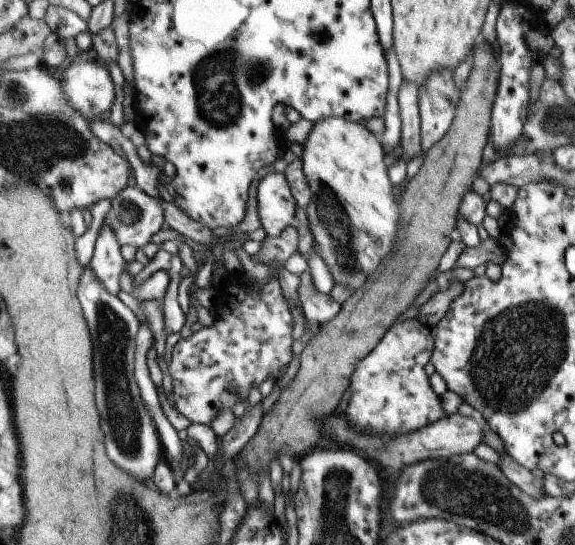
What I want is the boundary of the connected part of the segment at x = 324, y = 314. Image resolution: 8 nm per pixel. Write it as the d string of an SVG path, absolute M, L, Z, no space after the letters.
M305 269L299 277L300 284L297 291L305 318L317 321L321 325L334 320L341 313L342 305L330 293L317 291L308 269Z

